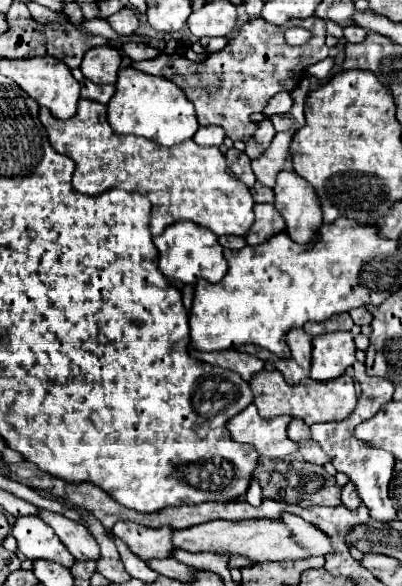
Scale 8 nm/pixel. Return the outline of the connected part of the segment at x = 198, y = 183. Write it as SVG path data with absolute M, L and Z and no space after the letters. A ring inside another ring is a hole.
M80 99L78 113L66 121L52 117L46 107L40 107L40 121L48 131L52 147L76 163L72 177L76 191L98 195L118 187L150 199L150 229L154 237L162 235L164 229L176 221L194 221L216 235L246 235L254 223L254 201L274 203L272 189L258 183L248 189L234 177L218 147L200 147L192 139L174 147L162 147L146 137L116 135L106 121L106 107L102 103Z

